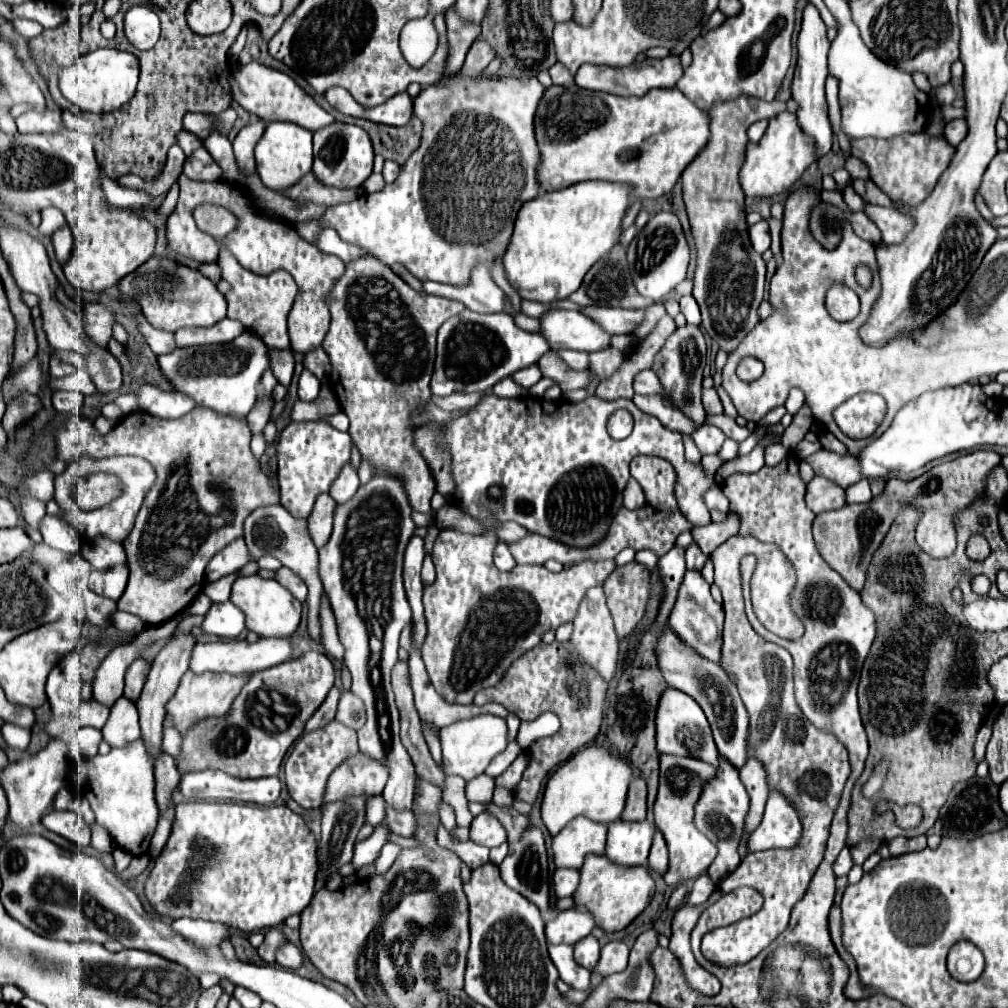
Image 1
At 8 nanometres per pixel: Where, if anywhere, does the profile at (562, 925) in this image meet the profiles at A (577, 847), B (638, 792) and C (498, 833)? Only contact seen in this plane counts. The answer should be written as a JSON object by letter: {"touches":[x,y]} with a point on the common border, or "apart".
{"A":"apart","B":"apart","C":"apart"}

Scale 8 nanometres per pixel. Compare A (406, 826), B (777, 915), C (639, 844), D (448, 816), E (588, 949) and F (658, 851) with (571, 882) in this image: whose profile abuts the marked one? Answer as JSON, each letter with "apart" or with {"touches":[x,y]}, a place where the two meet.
{"A":"apart","B":"apart","C":"apart","D":"apart","E":"apart","F":"apart"}

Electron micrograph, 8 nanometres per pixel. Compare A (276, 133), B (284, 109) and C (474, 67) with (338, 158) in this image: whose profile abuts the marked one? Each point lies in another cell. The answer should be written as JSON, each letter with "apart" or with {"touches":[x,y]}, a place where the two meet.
{"A":{"touches":[312,152]},"B":{"touches":[323,126]},"C":"apart"}

